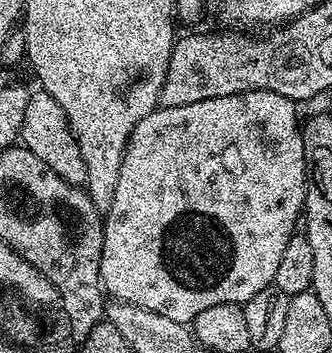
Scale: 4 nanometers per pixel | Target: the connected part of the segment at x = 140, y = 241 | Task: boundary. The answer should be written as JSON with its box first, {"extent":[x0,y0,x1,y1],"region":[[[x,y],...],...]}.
{"extent":[101,90,305,323],"region":[[[248,90],[245,94],[231,94],[229,96],[215,96],[211,100],[199,100],[195,104],[183,104],[179,108],[161,106],[152,110],[147,116],[143,116],[137,124],[133,126],[133,131],[129,133],[129,140],[125,144],[125,152],[121,155],[121,167],[115,180],[114,196],[111,198],[110,210],[104,214],[105,235],[103,236],[103,248],[101,254],[101,284],[104,293],[110,299],[135,304],[139,308],[151,308],[151,312],[159,312],[159,316],[167,316],[170,320],[192,323],[193,318],[203,312],[203,308],[215,308],[215,304],[227,304],[236,302],[243,304],[255,296],[263,288],[273,285],[273,277],[279,265],[283,252],[287,249],[287,240],[295,233],[299,226],[299,219],[302,217],[305,208],[305,153],[303,152],[303,140],[299,129],[299,118],[297,122],[298,103],[292,102],[287,96],[279,96],[279,92],[267,92],[266,90]]]}

